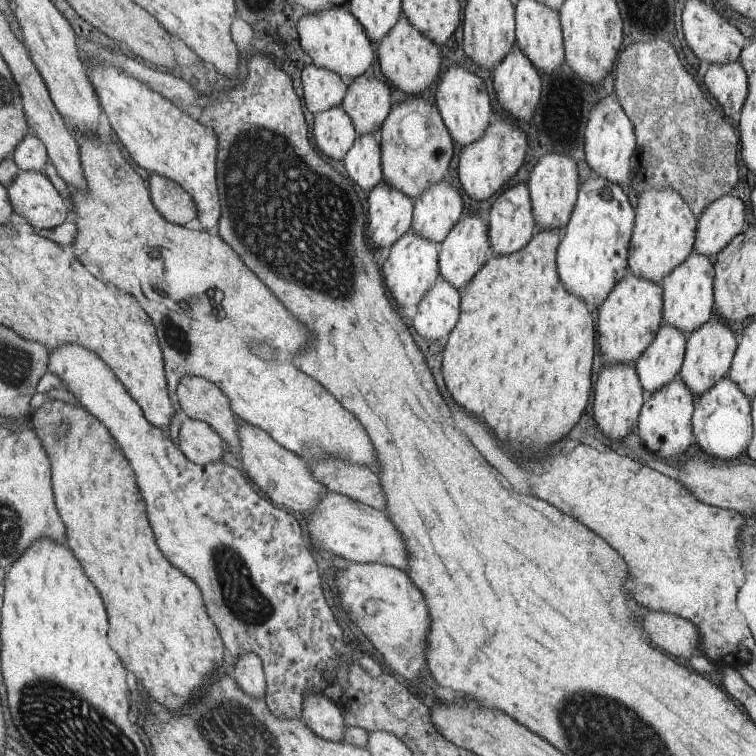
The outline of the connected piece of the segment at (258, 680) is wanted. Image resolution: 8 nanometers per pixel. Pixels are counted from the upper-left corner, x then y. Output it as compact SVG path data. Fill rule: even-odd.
M254 651L247 652L238 658L235 664L234 680L240 688L250 696L264 699L267 689L267 680L263 669L261 656Z

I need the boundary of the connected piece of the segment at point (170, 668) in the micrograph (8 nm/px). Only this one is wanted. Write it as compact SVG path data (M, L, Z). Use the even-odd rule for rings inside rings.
M53 400L45 402L34 410L28 418L35 429L35 433L42 441L43 447L47 449L47 455L51 457L52 484L55 486L56 508L59 509L59 515L63 517L66 525L66 545L72 548L72 552L76 552L76 556L80 556L80 562L84 564L84 570L88 572L88 576L92 576L92 582L96 584L96 588L100 588L100 592L104 592L104 604L108 604L108 616L112 616L112 648L116 648L116 652L120 652L120 660L124 660L124 664L128 664L128 670L132 670L136 674L138 682L152 694L154 700L158 700L160 704L164 704L164 706L168 706L172 710L182 708L186 700L192 700L192 694L198 692L200 686L206 682L206 678L222 666L224 656L228 656L228 647L224 644L224 637L215 625L215 621L211 619L211 615L207 612L203 593L199 589L199 585L181 570L174 568L166 560L166 556L160 552L160 548L156 544L154 530L150 526L148 507L147 505L144 506L144 496L140 492L139 477L136 476L132 463L123 455L123 451L118 450L117 441L107 425L102 424L84 407ZM62 422L66 422L66 426L68 426L68 428L64 428L64 432L60 430Z

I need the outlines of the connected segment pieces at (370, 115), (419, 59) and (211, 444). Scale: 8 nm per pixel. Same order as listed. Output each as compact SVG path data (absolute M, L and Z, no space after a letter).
M364 74L348 83L347 96L343 100L341 107L351 117L358 132L358 137L372 135L377 141L380 141L380 132L382 132L383 128L382 124L386 122L392 108L392 92L390 92L390 88L384 82L380 82L373 75L368 76L368 74Z
M405 16L399 18L399 22L379 42L377 48L378 62L384 78L408 96L422 95L424 90L428 90L440 76L440 68L442 68L440 48L434 46L434 42L414 28Z
M187 417L179 430L179 447L187 459L206 466L222 460L222 438L203 420Z

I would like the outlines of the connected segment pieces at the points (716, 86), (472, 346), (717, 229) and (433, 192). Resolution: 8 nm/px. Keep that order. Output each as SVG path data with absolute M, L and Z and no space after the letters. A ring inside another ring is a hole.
M739 60L727 65L710 65L704 82L720 104L724 116L732 118L740 114L747 97L749 82Z
M560 229L538 231L535 238L528 244L528 248L522 248L511 255L493 255L475 274L471 283L462 290L462 314L454 330L448 336L448 343L443 351L444 384L451 397L457 402L458 409L478 418L490 434L493 432L494 440L497 438L500 442L508 442L514 450L520 450L524 456L533 459L538 456L538 450L554 445L572 432L574 426L580 422L580 416L584 408L588 406L590 392L592 392L590 376L592 376L592 364L594 364L594 322L592 322L590 312L586 310L586 302L569 293L562 284L558 271L558 248L561 242L562 231Z
M734 194L716 199L700 217L696 252L714 259L736 236L748 227L746 206Z
M448 183L435 184L414 199L412 230L436 244L447 238L462 216L462 198Z

